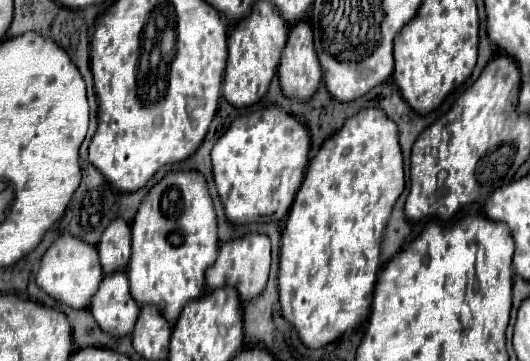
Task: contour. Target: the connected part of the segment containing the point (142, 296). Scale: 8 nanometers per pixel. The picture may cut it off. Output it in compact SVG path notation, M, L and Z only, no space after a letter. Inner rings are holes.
M197 170L167 172L143 198L135 220L131 222L131 260L127 264L131 296L139 306L151 304L159 308L167 322L175 324L181 308L205 292L205 270L215 262L217 248L217 216L203 174Z

